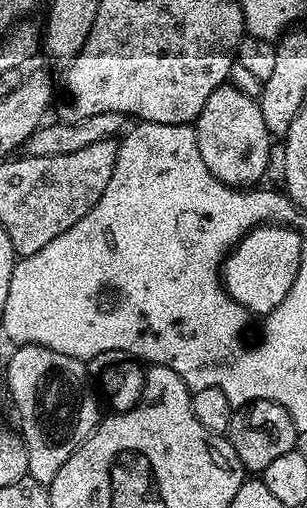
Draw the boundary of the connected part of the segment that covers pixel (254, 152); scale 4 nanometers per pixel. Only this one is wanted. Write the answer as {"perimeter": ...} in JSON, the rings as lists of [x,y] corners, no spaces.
{"perimeter":[[[231,85],[216,87],[214,93],[206,97],[206,105],[202,105],[202,113],[198,113],[194,126],[198,153],[202,153],[206,169],[210,169],[218,181],[227,187],[252,189],[259,184],[256,182],[264,179],[267,157],[270,156],[274,139],[268,134],[257,100]]]}

